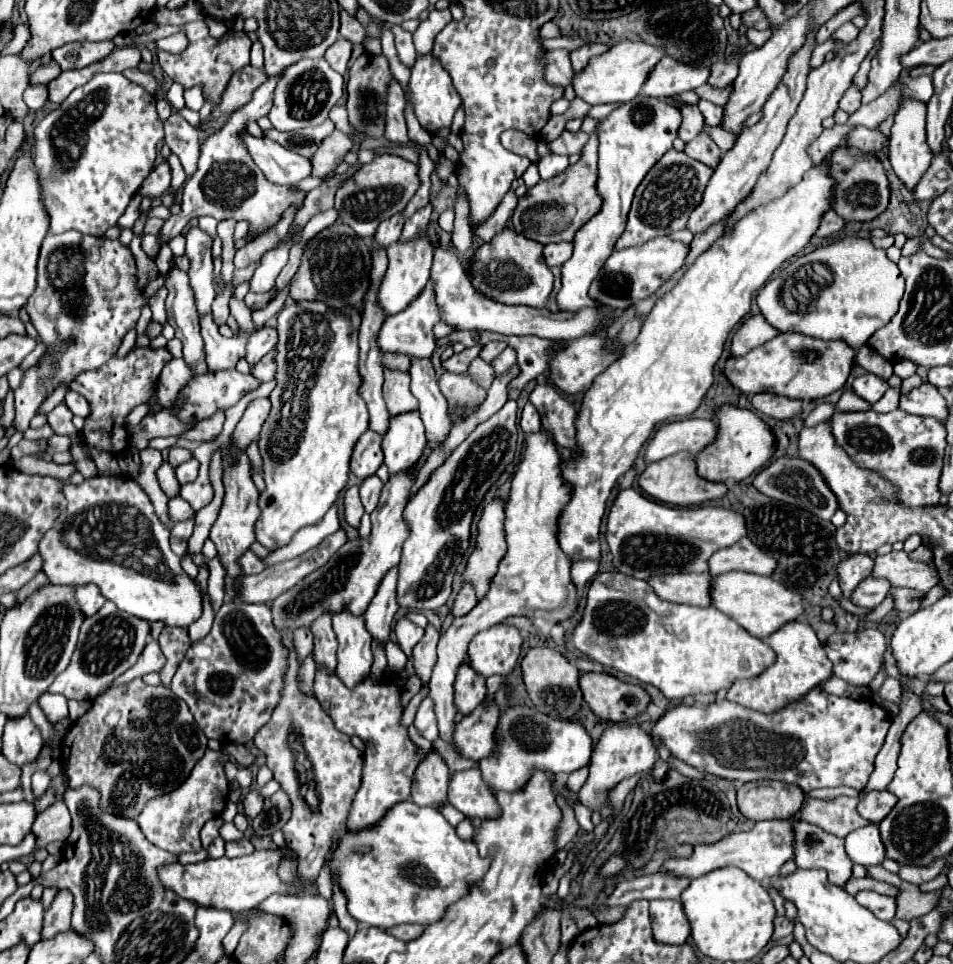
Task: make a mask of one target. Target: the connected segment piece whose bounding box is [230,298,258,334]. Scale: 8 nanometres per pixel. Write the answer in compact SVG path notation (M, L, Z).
M230 298L230 314L236 318L236 322L240 324L240 328L242 328L244 332L252 334L252 332L258 330L258 326L252 322L250 310L246 308L246 304L244 304L242 300L234 300L234 298Z

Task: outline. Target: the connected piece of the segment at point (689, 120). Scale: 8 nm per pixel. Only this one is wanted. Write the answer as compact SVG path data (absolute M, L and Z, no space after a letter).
M682 106L682 126L678 130L678 136L684 140L684 142L690 142L692 138L696 138L702 130L704 130L704 116L702 112L698 110L698 106Z

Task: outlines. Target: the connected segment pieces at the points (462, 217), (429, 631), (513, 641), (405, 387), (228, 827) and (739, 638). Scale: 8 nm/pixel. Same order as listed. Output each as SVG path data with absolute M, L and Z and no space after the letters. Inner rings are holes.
M459 195L454 205L455 220L452 243L457 251L465 253L472 246L473 234L469 227L469 205L466 195Z
M430 624L426 628L424 638L416 644L416 650L412 654L412 658L414 658L414 672L420 678L422 686L426 686L428 680L430 680L432 666L436 662L436 644L438 644L438 638L440 638L438 630Z
M496 624L482 630L468 646L470 666L484 678L492 674L508 676L516 666L522 648L522 634L512 624Z
M384 370L384 400L390 416L416 410L416 398L410 392L410 376Z
M230 822L230 824L222 824L222 828L220 828L220 836L228 842L228 840L240 840L244 834L234 826L234 822Z
M604 572L592 580L582 622L574 630L574 646L602 666L624 672L642 684L656 686L668 700L728 690L732 682L740 678L756 678L776 660L774 650L764 640L748 634L734 618L728 618L718 608L666 602L656 598L648 582L620 572Z

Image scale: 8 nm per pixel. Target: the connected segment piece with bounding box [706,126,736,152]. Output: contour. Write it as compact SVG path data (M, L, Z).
M706 126L706 132L712 136L712 140L718 144L718 148L720 148L722 152L732 150L732 146L736 144L736 136L732 136L732 134L726 132L726 130L720 130L718 126Z

